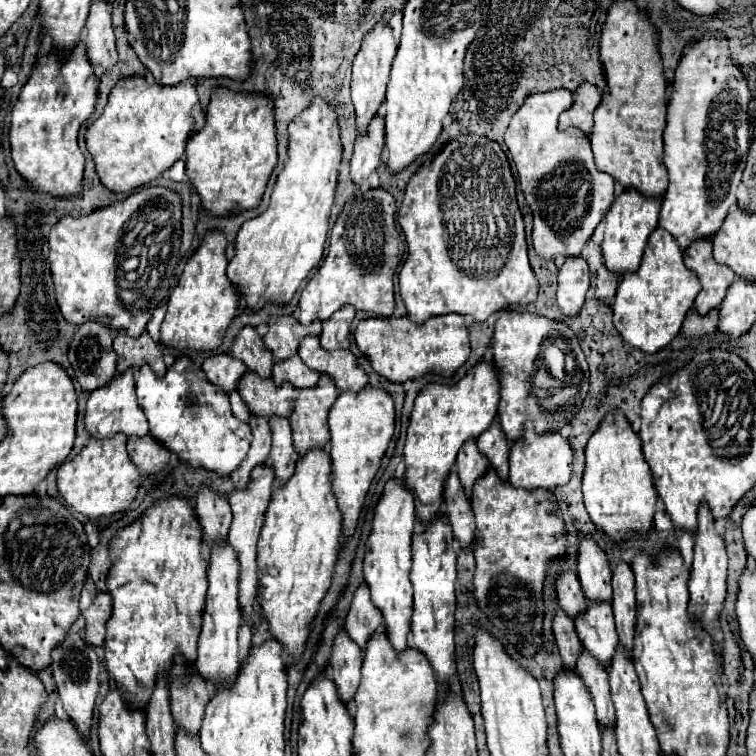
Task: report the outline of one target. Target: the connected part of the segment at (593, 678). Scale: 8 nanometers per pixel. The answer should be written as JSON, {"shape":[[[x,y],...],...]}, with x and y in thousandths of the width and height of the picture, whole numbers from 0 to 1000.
{"shape":[[[770,857],[770,865],[765,868],[765,892],[772,897],[786,931],[794,960],[812,958],[812,934],[807,923],[807,905],[804,905],[804,886],[775,860]]]}

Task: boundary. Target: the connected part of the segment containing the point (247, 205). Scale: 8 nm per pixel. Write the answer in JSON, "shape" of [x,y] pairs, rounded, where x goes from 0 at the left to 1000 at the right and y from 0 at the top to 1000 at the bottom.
{"shape":[[[286,114],[272,146],[272,164],[246,193],[246,233],[267,262],[267,275],[283,286],[323,280],[344,270],[354,235],[368,214],[362,146],[352,124],[310,122]]]}

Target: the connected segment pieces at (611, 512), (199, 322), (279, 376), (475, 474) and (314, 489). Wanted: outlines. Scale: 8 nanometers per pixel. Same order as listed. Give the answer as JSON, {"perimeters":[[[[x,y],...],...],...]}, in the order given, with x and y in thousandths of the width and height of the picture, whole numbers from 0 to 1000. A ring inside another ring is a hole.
{"perimeters":[[[[807,542],[796,556],[791,569],[780,577],[775,587],[775,619],[770,630],[772,669],[783,690],[796,698],[810,714],[820,717],[833,704],[852,704],[865,690],[868,677],[868,648],[854,616],[847,577],[836,569],[831,553],[823,542]]],[[[275,304],[262,325],[262,331],[249,341],[235,378],[222,394],[222,413],[212,434],[212,450],[230,460],[254,463],[286,463],[296,447],[302,429],[307,426],[315,405],[317,386],[299,365],[299,310],[291,304]]],[[[389,468],[389,474],[376,474],[373,479],[362,479],[360,487],[360,503],[368,505],[368,511],[373,505],[384,505],[392,513],[407,513],[407,511],[418,511],[421,505],[421,492],[410,489],[399,474],[394,474],[394,468]]],[[[619,585],[616,590],[611,590],[611,595],[606,598],[606,630],[619,656],[630,632],[635,632],[643,622],[646,622],[646,611],[640,601],[632,595],[630,585]]],[[[431,593],[410,595],[394,606],[389,627],[378,640],[362,648],[349,696],[341,714],[341,754],[344,788],[349,817],[357,825],[357,839],[376,852],[392,876],[410,839],[410,823],[421,810],[450,728],[452,680],[437,643],[437,601]]]]}

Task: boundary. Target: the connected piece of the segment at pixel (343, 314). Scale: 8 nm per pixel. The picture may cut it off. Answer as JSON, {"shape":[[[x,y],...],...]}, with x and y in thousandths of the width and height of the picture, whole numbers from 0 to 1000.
{"shape":[[[452,405],[431,426],[426,426],[423,455],[429,463],[450,463],[463,458],[463,431],[468,418],[468,405]]]}

